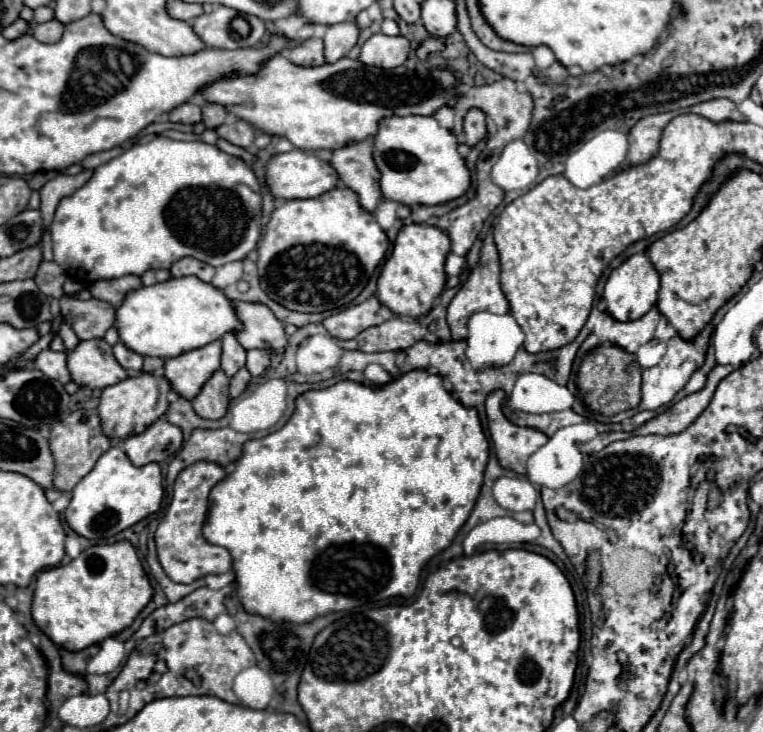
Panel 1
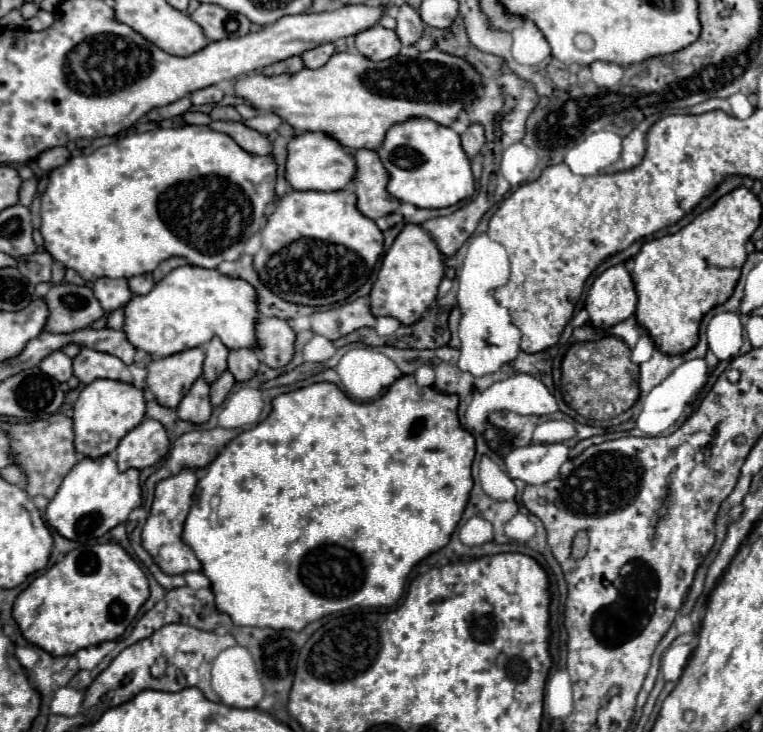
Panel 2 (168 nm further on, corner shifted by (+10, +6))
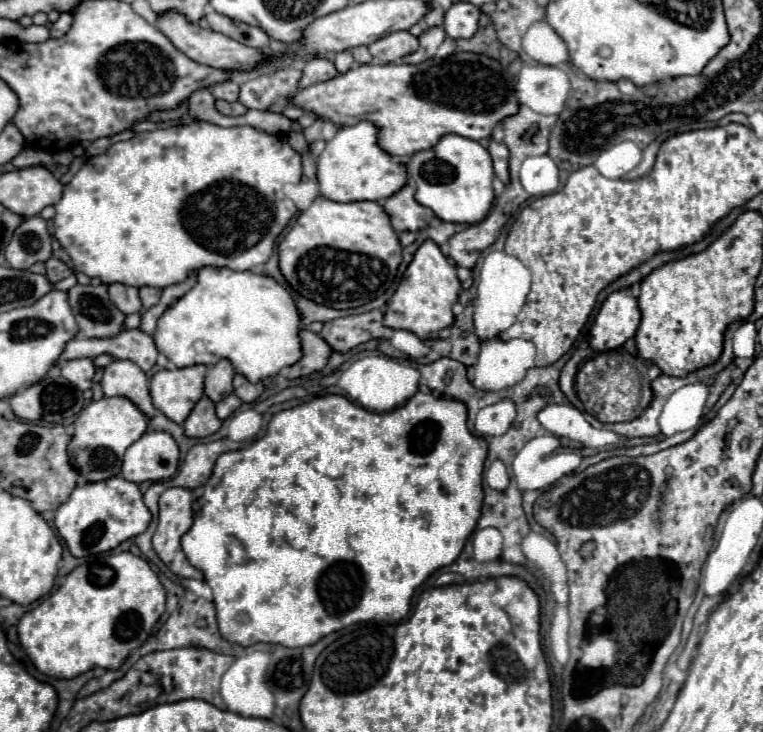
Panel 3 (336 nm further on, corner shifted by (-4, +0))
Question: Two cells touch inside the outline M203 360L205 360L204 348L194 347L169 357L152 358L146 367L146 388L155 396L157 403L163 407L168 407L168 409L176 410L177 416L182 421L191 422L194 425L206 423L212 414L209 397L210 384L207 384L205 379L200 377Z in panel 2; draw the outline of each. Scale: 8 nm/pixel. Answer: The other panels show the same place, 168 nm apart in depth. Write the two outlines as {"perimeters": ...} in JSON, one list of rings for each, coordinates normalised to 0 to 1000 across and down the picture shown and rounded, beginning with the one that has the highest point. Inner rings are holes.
{"perimeters":[[[[254,474],[221,488],[199,489],[193,499],[191,530],[208,553],[231,560],[237,545],[265,511],[269,481]]],[[[260,515],[248,536],[235,549],[231,557],[232,568],[239,575],[250,577],[254,581],[270,578],[278,566],[274,536],[275,525]]]]}

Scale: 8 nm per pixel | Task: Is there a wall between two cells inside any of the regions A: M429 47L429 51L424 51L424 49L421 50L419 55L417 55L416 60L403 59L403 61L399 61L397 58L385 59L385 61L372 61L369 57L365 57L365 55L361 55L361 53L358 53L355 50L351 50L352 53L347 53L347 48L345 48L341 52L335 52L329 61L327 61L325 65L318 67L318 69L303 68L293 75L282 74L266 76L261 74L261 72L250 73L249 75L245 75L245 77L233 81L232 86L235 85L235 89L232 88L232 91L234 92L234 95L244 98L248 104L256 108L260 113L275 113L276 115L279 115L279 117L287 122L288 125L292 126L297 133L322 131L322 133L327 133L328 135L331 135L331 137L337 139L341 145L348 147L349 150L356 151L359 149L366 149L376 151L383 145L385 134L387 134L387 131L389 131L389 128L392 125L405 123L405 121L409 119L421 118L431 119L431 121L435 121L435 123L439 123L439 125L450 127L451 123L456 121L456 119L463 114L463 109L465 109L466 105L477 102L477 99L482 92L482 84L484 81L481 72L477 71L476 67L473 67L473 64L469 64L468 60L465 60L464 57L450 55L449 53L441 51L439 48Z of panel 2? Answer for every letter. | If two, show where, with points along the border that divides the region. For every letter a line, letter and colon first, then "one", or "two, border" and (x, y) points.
A: one

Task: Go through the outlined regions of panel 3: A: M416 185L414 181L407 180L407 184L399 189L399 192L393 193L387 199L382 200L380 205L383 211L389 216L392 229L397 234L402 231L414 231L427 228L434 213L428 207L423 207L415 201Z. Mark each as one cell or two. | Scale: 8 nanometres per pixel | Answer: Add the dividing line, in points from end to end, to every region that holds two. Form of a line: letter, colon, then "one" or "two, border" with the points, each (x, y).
A: one

